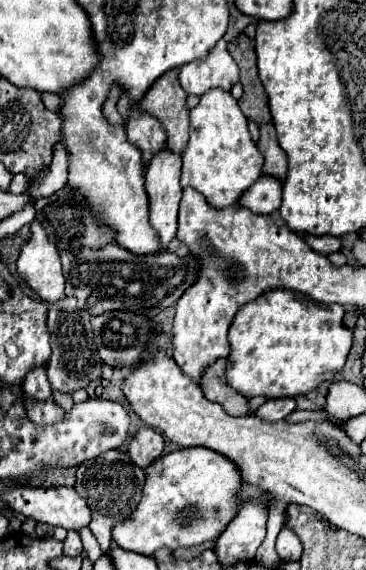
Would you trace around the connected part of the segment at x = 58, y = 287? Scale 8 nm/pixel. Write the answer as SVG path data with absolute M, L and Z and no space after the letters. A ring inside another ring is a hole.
M36 220L32 222L30 240L22 246L20 252L18 274L46 304L56 304L66 296L66 278L62 274L60 254L56 246L48 242L44 228L40 228Z

